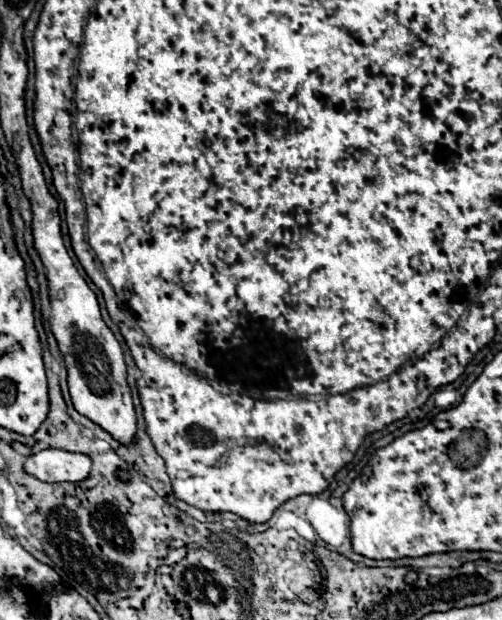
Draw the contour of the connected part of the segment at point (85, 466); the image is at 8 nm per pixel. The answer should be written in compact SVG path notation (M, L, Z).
M46 449L29 456L24 469L43 482L81 482L91 474L91 458L81 452Z

